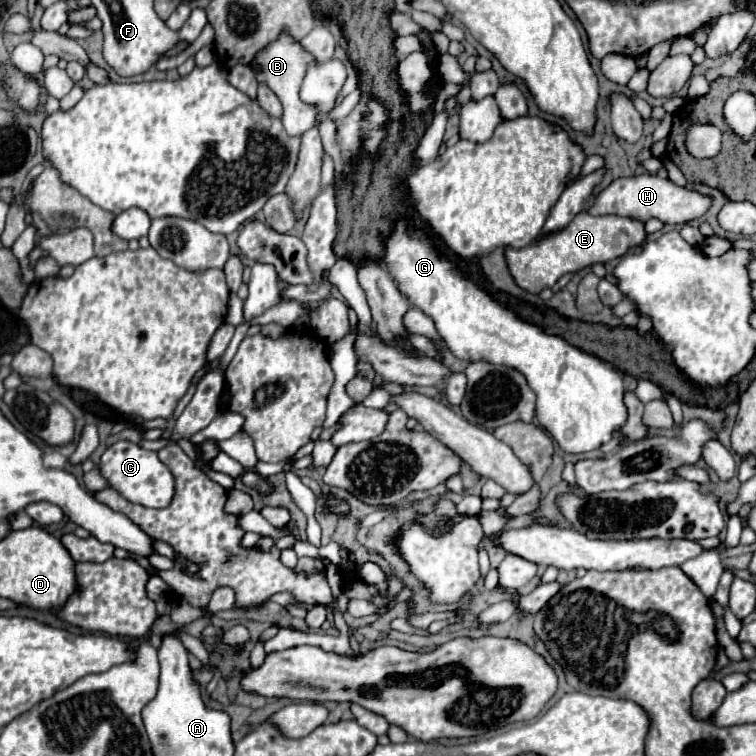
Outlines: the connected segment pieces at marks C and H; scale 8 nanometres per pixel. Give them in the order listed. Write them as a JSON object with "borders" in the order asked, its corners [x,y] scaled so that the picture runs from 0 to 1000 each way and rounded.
{"borders":[[[[153,583],[151,589],[140,591],[132,604],[130,623],[143,636],[143,642],[172,665],[214,673],[225,668],[230,657],[230,628],[225,626],[225,620],[220,620],[220,615],[209,607],[206,597],[196,597],[175,583]]],[[[841,231],[841,234],[825,234],[825,237],[815,237],[810,239],[802,250],[796,250],[783,274],[778,276],[780,284],[817,284],[817,287],[839,287],[849,295],[854,295],[857,290],[868,287],[876,295],[886,295],[886,298],[907,298],[915,290],[923,290],[934,282],[934,276],[939,274],[939,263],[910,253],[907,247],[897,247],[892,245],[886,237],[873,237],[870,231]]]]}

